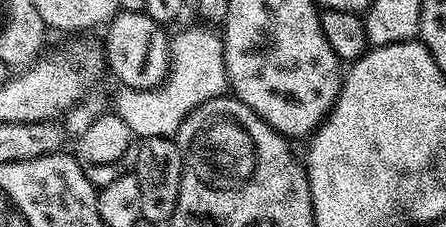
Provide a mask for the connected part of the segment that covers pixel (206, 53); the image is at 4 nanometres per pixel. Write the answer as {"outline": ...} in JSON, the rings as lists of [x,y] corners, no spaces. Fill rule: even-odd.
{"outline":[[[209,25],[192,26],[177,35],[170,46],[170,68],[165,82],[159,88],[136,91],[134,88],[118,90],[114,100],[114,114],[127,123],[135,137],[173,137],[177,135],[184,118],[204,102],[225,95],[228,88],[224,66],[221,35]]]}

